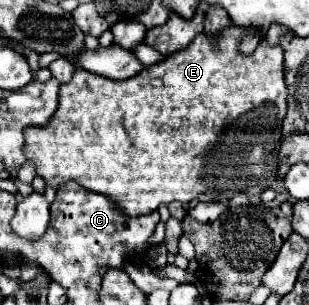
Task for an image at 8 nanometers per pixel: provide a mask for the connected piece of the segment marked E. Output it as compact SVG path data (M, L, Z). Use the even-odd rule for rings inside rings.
M231 25L229 29L219 31L217 35L199 33L185 49L167 55L163 61L143 67L141 73L133 75L125 81L113 81L101 75L95 75L91 71L77 69L73 73L73 79L65 85L61 85L59 91L59 107L55 111L55 117L45 127L27 127L25 129L25 153L27 159L35 163L37 175L45 179L47 185L57 189L65 181L75 181L77 185L85 187L87 191L103 193L107 197L113 197L113 201L123 209L127 215L145 215L155 211L161 203L181 201L189 203L201 193L207 191L247 191L247 189L267 189L277 179L277 151L281 145L281 123L287 113L287 87L285 87L285 71L283 71L283 49L279 45L269 45L265 41L265 35L261 35L257 49L251 55L243 55L239 51L239 43L247 33L255 33L255 29L239 29Z

